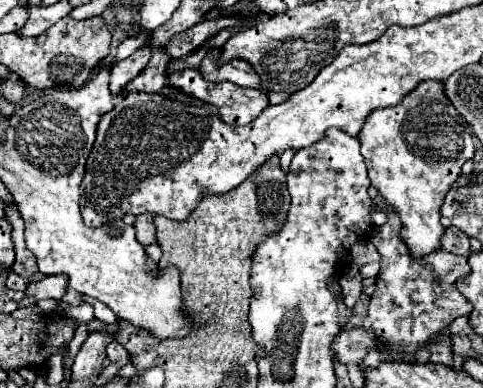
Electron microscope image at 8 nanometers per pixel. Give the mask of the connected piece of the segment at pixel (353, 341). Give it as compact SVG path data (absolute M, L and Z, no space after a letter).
M355 327L349 331L341 331L333 341L333 353L341 363L361 365L369 351L381 351L375 335L365 327Z

